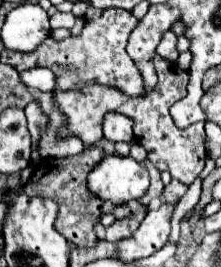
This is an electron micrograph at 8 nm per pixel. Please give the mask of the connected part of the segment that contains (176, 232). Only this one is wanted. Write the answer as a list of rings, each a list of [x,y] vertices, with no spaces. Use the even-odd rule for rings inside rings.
[[[196,178],[188,187],[187,193],[179,200],[175,206],[173,216],[171,218],[171,234],[169,241],[175,244],[178,243],[180,238],[180,222],[187,212],[192,210],[199,202],[202,192],[202,180]]]

